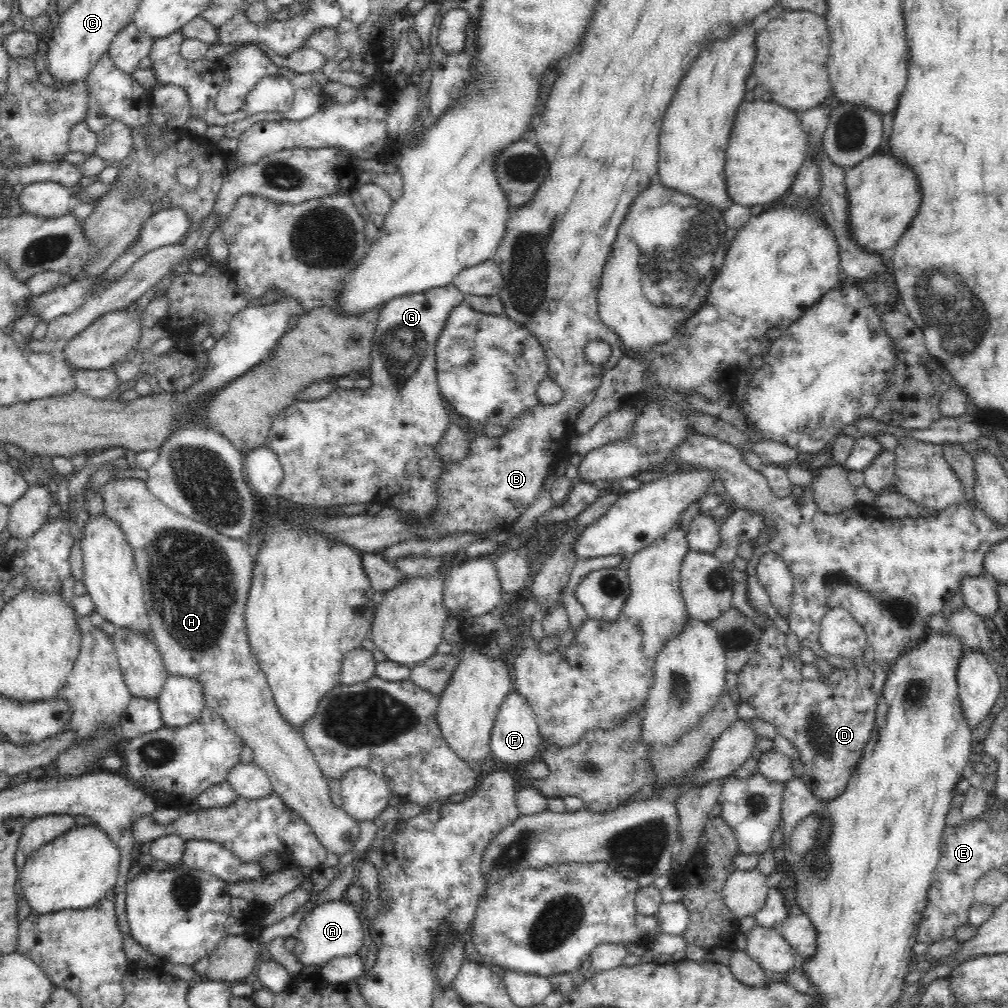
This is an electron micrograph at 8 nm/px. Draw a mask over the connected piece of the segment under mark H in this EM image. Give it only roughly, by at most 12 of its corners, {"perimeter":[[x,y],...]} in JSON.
{"perimeter":[[127,474],[99,488],[168,674],[201,684],[327,853],[332,802],[250,648],[256,560]]}

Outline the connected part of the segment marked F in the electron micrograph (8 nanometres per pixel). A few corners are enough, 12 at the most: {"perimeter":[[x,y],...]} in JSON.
{"perimeter":[[511,690],[490,737],[491,758],[540,758],[543,740],[529,703]]}

